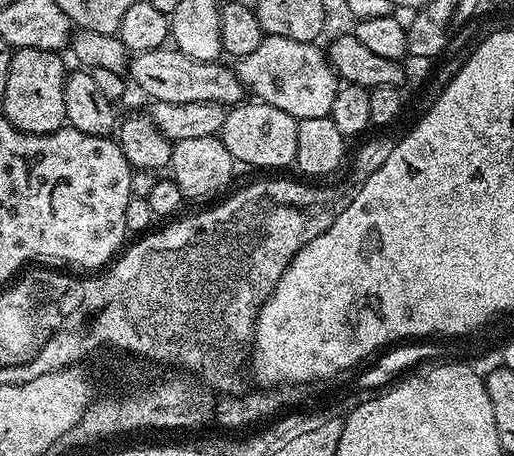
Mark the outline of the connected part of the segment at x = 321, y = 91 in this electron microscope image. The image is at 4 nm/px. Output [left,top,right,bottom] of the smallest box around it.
[236,35,340,121]

